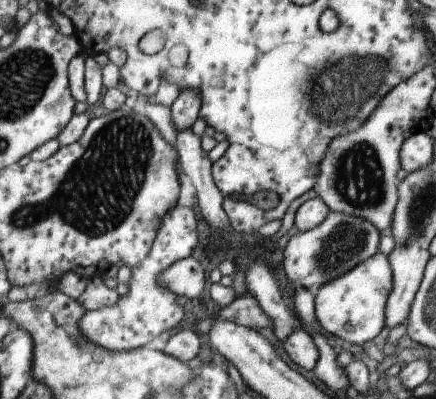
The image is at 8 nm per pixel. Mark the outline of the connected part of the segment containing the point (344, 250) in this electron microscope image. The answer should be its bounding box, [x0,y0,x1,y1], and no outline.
[282,210,379,291]

